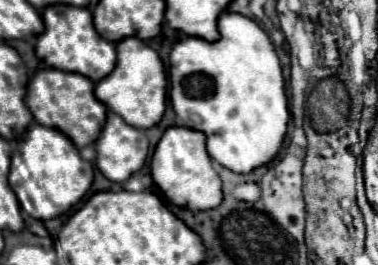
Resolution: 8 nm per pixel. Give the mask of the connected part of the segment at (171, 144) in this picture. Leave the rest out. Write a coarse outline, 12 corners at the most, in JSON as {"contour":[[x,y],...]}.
{"contour":[[172,126],[152,158],[170,202],[212,210],[222,182],[202,132]]}

